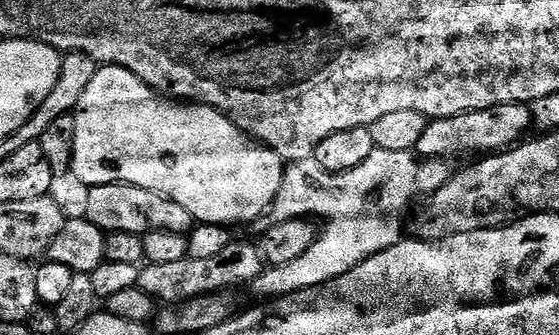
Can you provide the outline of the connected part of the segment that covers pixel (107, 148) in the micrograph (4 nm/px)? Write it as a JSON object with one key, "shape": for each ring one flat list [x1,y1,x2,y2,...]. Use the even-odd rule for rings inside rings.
{"shape":[[104,65,98,68,92,83,88,83,88,91,84,91,84,95,80,95,80,103,78,108,74,110,73,115,76,119,76,151,74,152,72,173,73,176,78,176,78,181,82,184,82,187,107,185,108,183,144,187,148,191,156,191,160,195,172,199,172,203,180,203,180,207,185,207,194,216,195,222,203,225,225,225,227,227,235,227,234,225,240,224,241,221,254,222,257,217,262,216,270,208,280,189,284,162,280,155,276,155,276,151,272,151,266,145,255,141,250,134,237,129,220,110,207,105,179,103,177,100,167,99,165,96,149,89,141,79,136,75,132,75,132,71,128,71,124,67]]}

